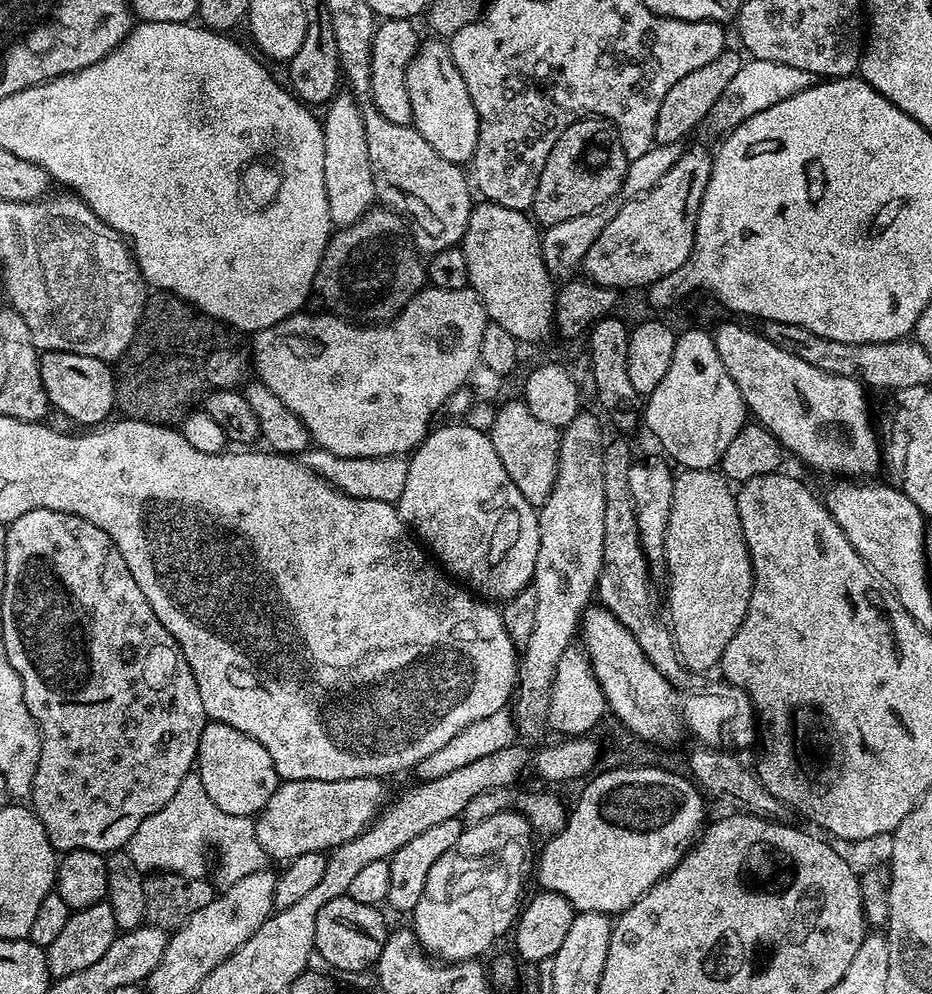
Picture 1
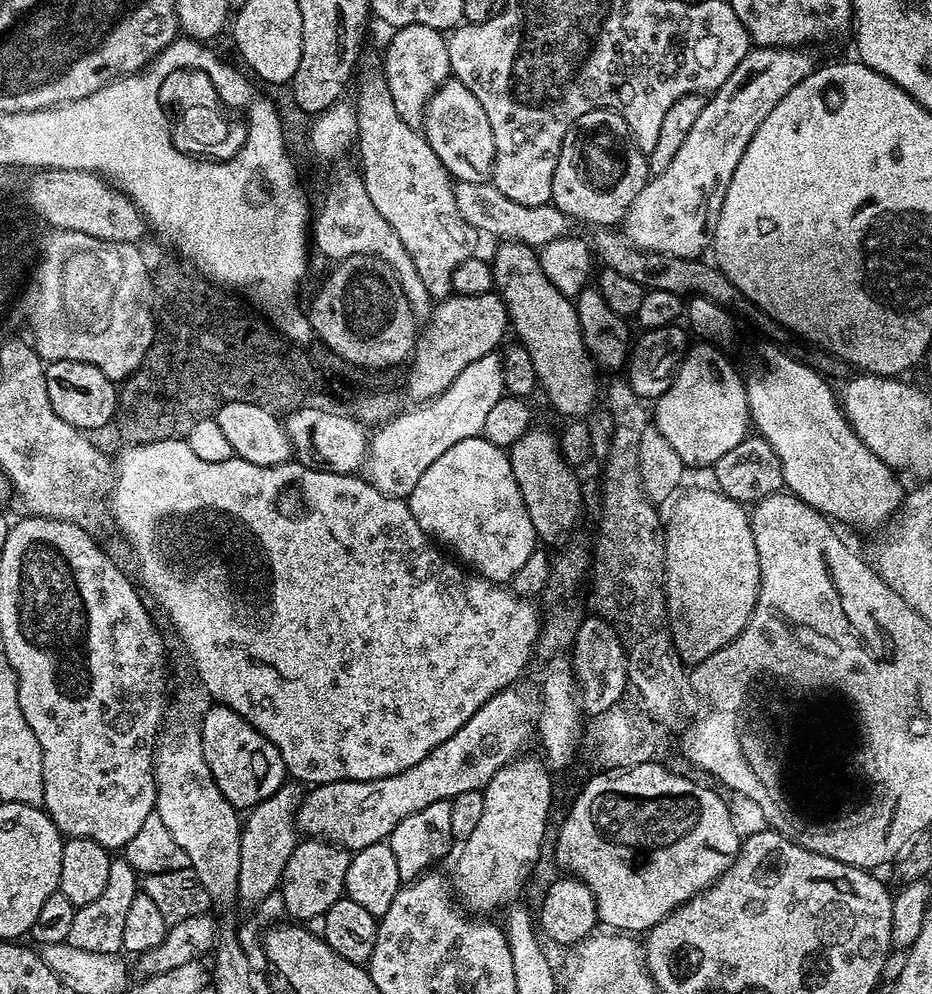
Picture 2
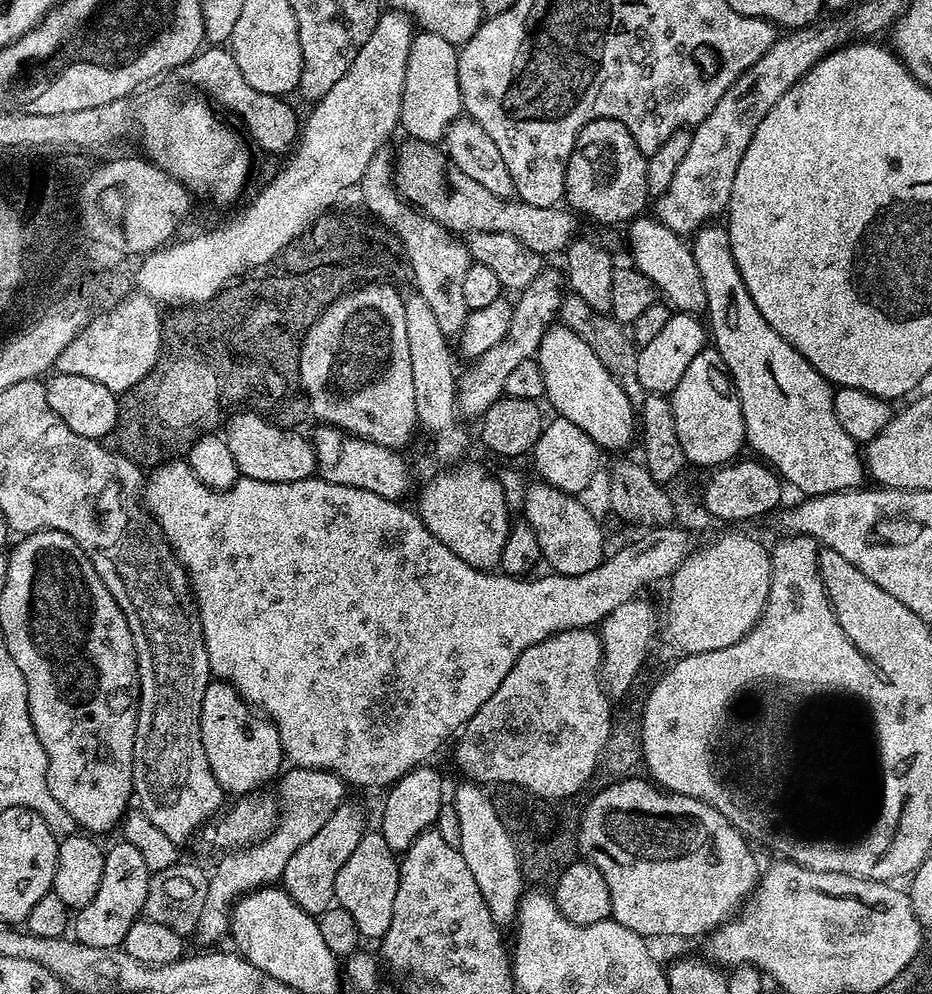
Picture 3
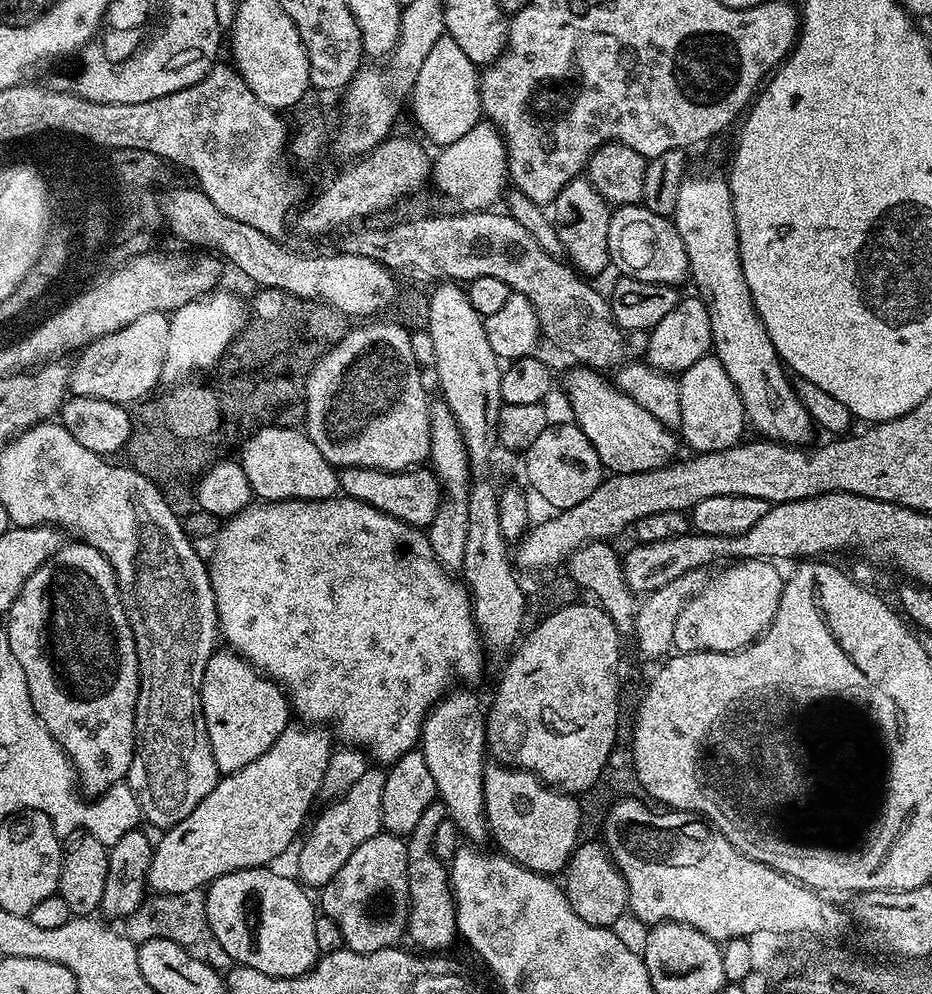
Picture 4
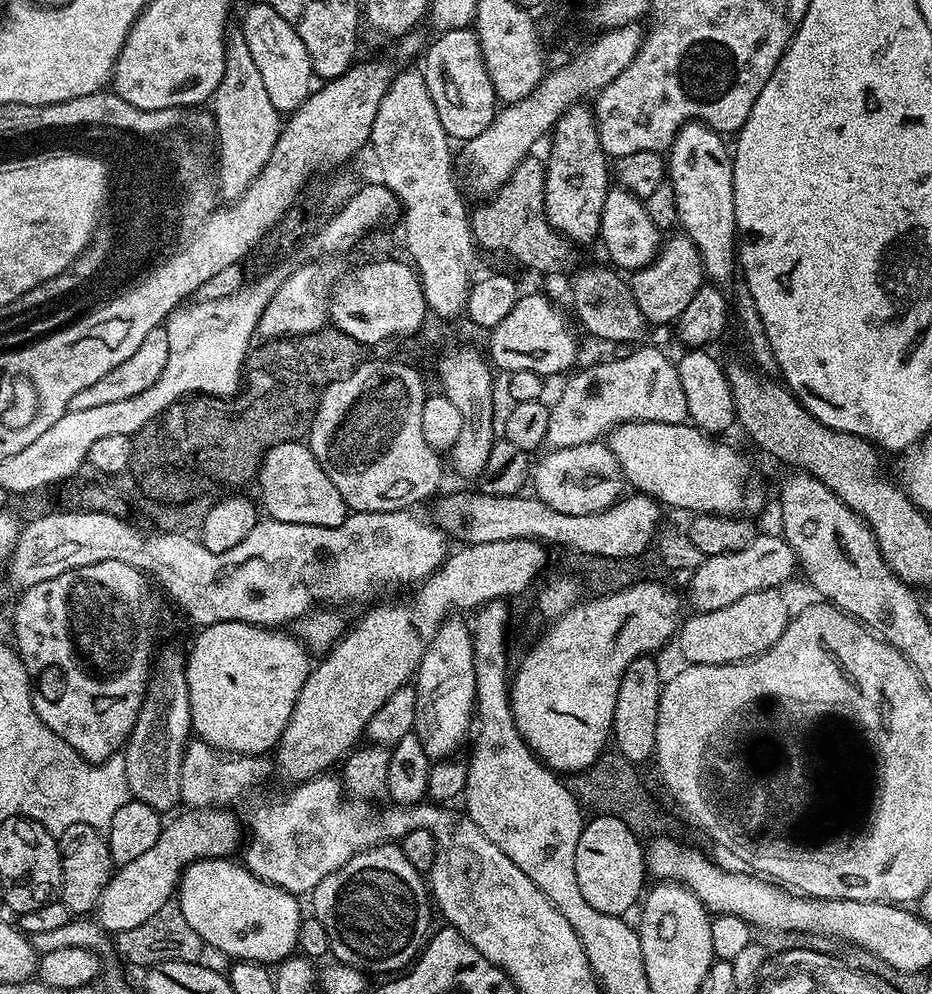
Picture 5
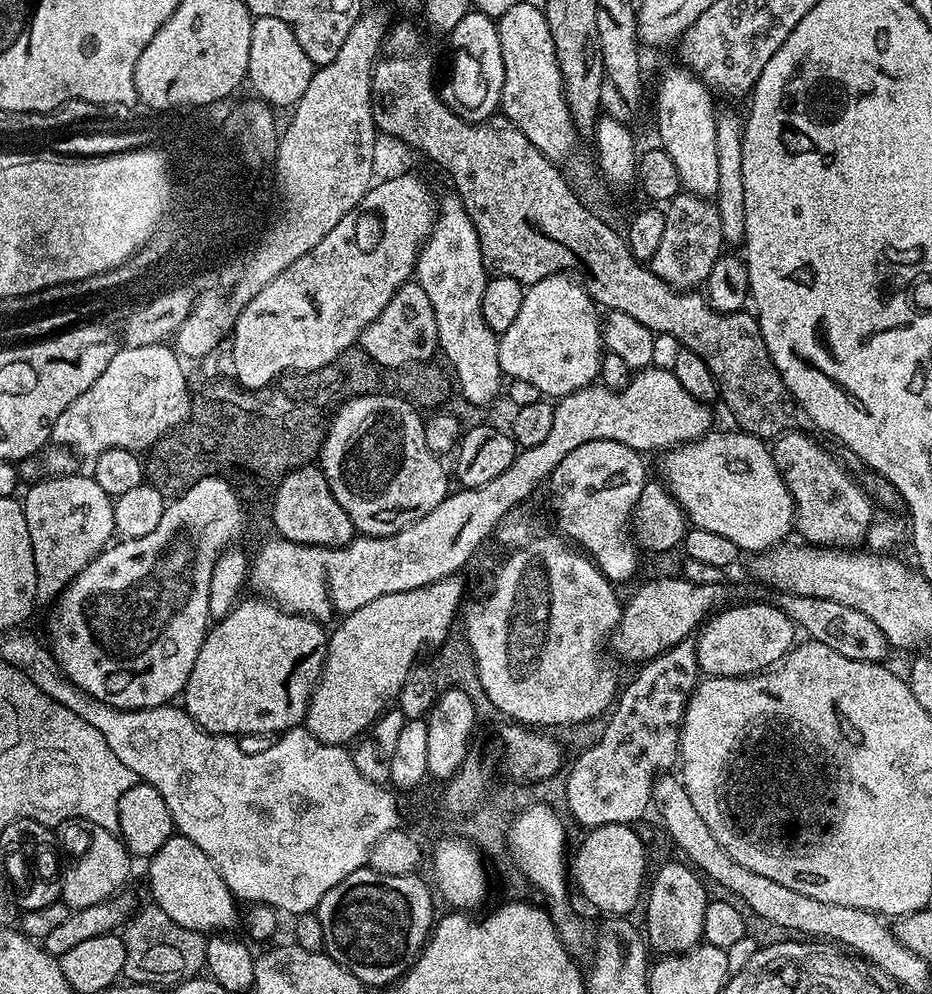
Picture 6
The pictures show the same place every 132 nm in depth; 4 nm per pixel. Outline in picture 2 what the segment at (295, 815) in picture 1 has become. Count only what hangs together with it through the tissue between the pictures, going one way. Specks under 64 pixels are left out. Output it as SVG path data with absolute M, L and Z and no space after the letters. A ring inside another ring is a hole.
M557 654L546 663L548 664L537 672L533 685L517 682L511 688L503 688L498 695L490 698L490 702L486 702L486 706L478 709L474 718L470 718L470 722L466 722L466 726L462 726L458 734L446 738L442 746L430 750L430 754L422 758L418 766L410 766L410 770L402 770L398 774L377 780L343 780L309 787L303 793L297 807L297 829L305 837L328 840L332 844L337 844L339 848L348 849L349 853L387 841L394 826L398 826L402 818L410 818L410 814L430 806L430 802L451 802L458 794L484 789L490 778L494 778L494 774L502 770L502 766L512 763L521 754L529 751L528 743L535 736L541 750L544 751L542 756L547 767L552 770L566 767L575 756L578 756L578 749L582 744L582 709L576 691L576 676L572 672L571 663L563 655Z

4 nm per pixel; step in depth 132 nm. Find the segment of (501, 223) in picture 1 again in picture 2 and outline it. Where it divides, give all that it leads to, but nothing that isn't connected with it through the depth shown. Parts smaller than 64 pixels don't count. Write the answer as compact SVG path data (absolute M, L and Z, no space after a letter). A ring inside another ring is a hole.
M513 240L495 246L496 253L490 256L492 283L508 311L511 331L516 331L515 339L534 361L537 385L542 392L544 388L549 402L566 418L586 417L598 404L598 372L584 345L575 303L546 278L539 255L533 249Z

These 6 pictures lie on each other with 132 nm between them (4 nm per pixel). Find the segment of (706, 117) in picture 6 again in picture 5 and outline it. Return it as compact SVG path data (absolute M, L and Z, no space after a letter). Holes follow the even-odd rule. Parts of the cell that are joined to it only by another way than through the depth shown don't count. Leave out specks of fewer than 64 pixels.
M685 122L674 138L672 147L666 152L666 180L674 186L674 198L678 206L676 219L683 235L689 236L698 246L705 277L717 286L724 286L738 272L738 233L734 214L734 174L730 148L724 145L725 137L699 122Z

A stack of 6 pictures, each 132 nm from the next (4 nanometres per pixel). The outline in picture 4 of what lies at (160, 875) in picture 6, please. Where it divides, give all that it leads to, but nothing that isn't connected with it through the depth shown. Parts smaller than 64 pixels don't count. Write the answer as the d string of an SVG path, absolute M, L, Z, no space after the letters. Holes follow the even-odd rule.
M271 867L247 868L222 874L204 892L210 936L236 964L248 964L262 974L290 978L306 974L316 965L314 942L317 905L299 879L271 872Z

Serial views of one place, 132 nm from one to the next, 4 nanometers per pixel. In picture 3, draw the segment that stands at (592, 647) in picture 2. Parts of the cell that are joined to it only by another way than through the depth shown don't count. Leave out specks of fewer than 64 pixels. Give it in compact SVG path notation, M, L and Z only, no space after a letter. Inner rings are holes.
M637 598L618 606L618 610L610 610L606 618L598 626L600 645L602 646L602 658L600 659L600 681L604 683L604 690L609 697L624 696L632 688L640 667L648 660L648 651L652 648L652 639L656 636L656 612L652 604L645 598Z

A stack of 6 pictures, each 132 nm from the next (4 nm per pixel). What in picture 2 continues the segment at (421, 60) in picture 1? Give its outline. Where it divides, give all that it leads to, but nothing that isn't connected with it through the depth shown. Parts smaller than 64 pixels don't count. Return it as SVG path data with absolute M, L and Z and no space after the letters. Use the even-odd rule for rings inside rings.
M449 78L430 98L424 111L422 135L428 141L430 150L438 154L442 166L453 181L487 184L492 179L494 166L494 134L490 134L490 122L486 110L478 103L478 98L462 86L462 82Z

